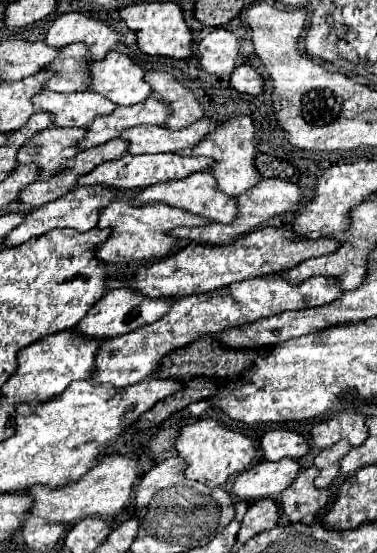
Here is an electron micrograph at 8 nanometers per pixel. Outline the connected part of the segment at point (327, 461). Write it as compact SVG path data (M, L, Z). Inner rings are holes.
M336 442L334 446L330 448L324 448L316 454L314 458L314 466L320 470L318 478L314 480L314 486L316 488L328 488L334 478L338 476L340 472L340 466L338 466L338 460L350 450L350 444L348 442Z

